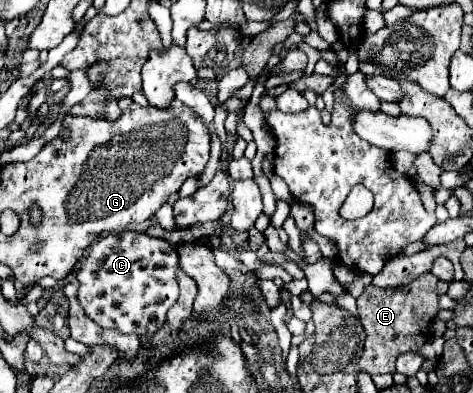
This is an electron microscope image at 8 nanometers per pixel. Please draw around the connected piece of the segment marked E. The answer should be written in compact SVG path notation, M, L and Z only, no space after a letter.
M424 273L408 285L386 289L376 289L368 285L364 289L364 293L358 297L358 313L362 317L362 325L366 331L366 343L356 371L366 371L370 375L394 373L394 361L398 355L418 351L428 341L430 323L438 313L436 283L436 275Z

